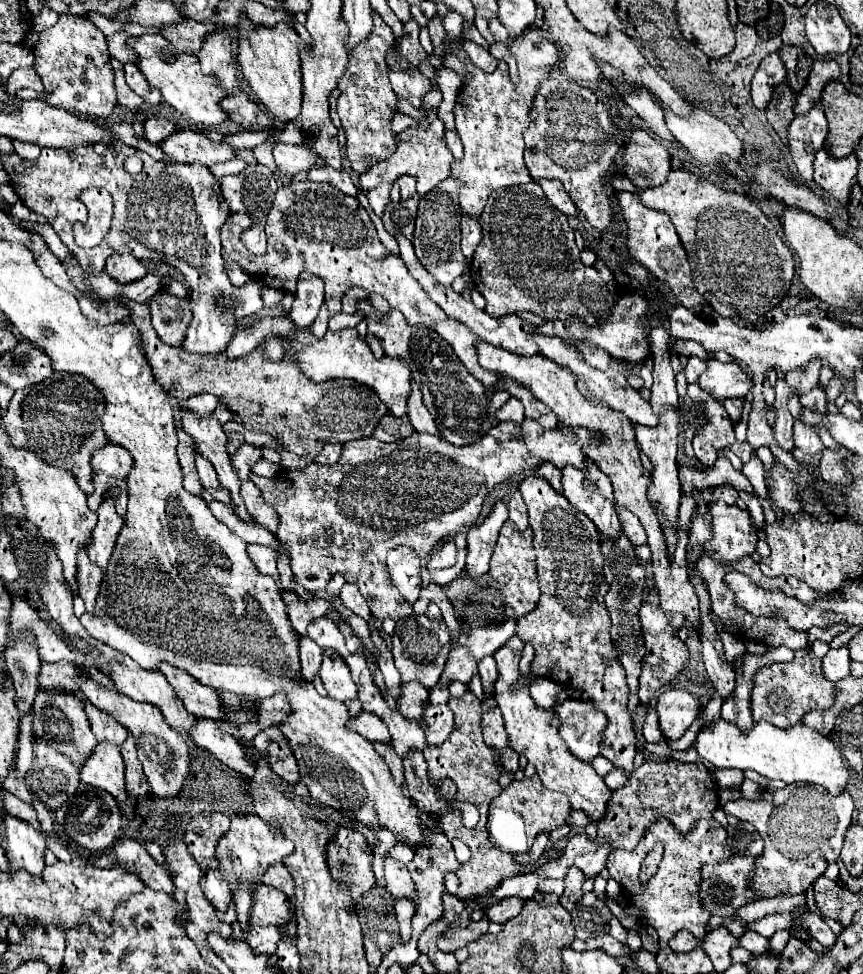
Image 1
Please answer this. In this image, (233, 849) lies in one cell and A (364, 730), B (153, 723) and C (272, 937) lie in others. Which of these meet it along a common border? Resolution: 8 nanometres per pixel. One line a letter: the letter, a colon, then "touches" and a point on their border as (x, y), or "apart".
A: apart
B: apart
C: touches (250, 911)

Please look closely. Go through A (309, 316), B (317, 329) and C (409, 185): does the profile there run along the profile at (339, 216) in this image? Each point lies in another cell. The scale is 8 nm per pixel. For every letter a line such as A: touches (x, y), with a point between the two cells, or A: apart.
A: touches (318, 276)
B: touches (327, 308)
C: apart

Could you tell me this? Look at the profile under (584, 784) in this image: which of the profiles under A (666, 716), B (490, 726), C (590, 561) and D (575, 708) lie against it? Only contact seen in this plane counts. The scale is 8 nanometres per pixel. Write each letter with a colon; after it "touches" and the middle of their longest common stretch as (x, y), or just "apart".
A: apart
B: touches (504, 724)
C: touches (519, 638)
D: touches (565, 742)

